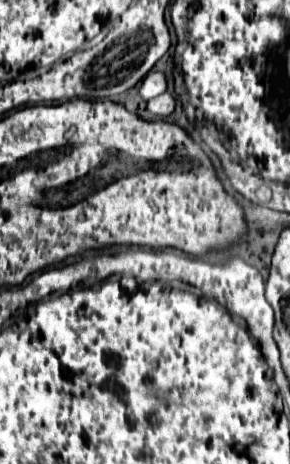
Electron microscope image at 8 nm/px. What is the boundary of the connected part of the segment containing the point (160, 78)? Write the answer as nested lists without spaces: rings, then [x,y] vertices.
[[[150,72],[140,86],[140,94],[144,96],[144,100],[152,100],[154,96],[166,92],[166,88],[168,88],[166,74],[164,72]]]

